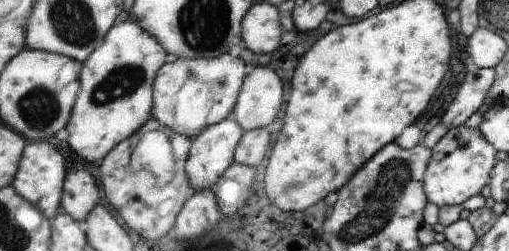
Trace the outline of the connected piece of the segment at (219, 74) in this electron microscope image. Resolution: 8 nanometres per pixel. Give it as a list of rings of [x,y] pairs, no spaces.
[[[229,53],[219,59],[171,59],[157,75],[157,105],[153,109],[153,117],[173,131],[195,139],[205,129],[233,117],[249,71],[251,69],[241,57],[233,57]]]

